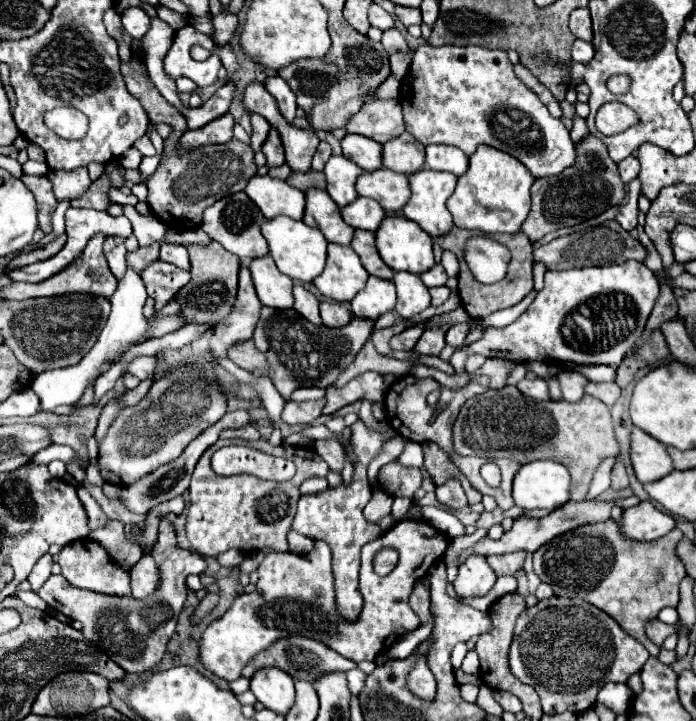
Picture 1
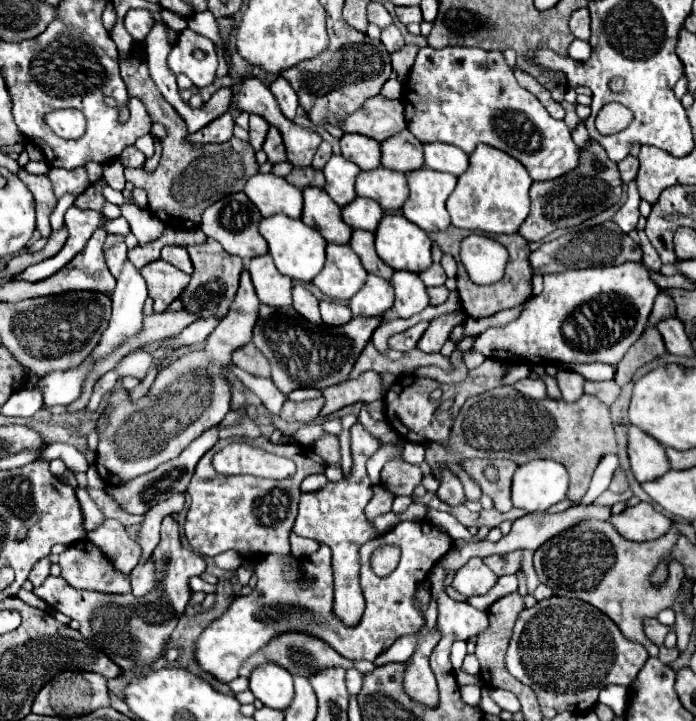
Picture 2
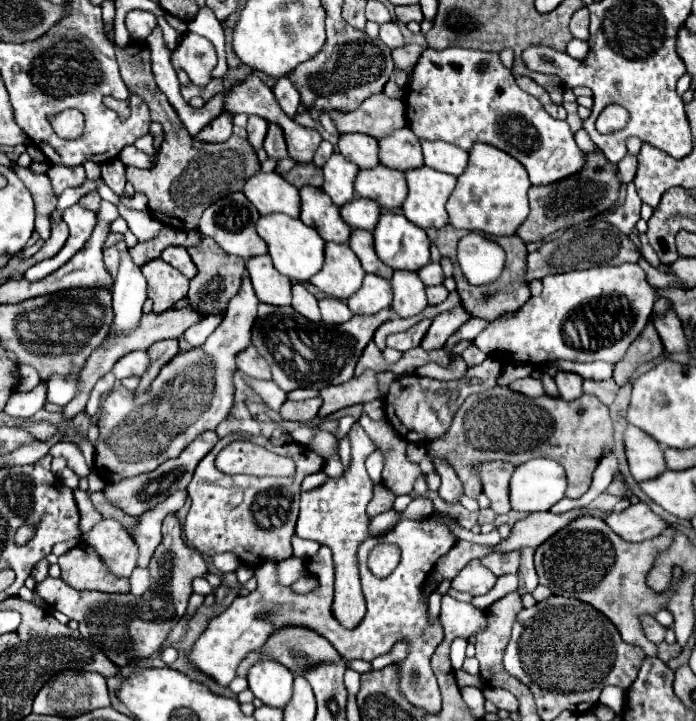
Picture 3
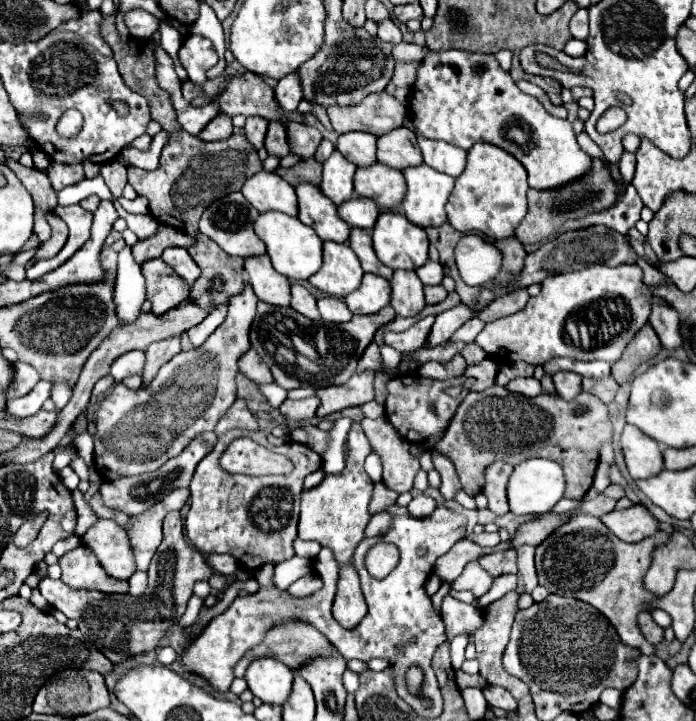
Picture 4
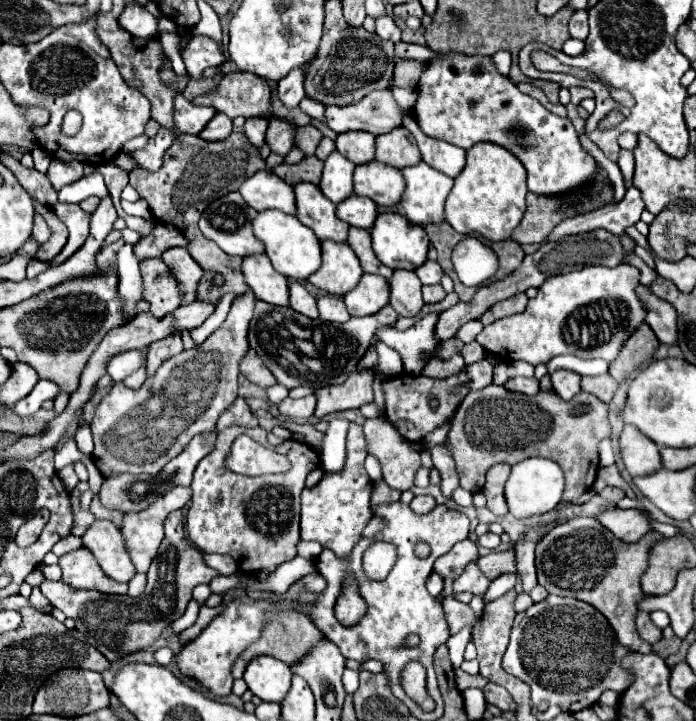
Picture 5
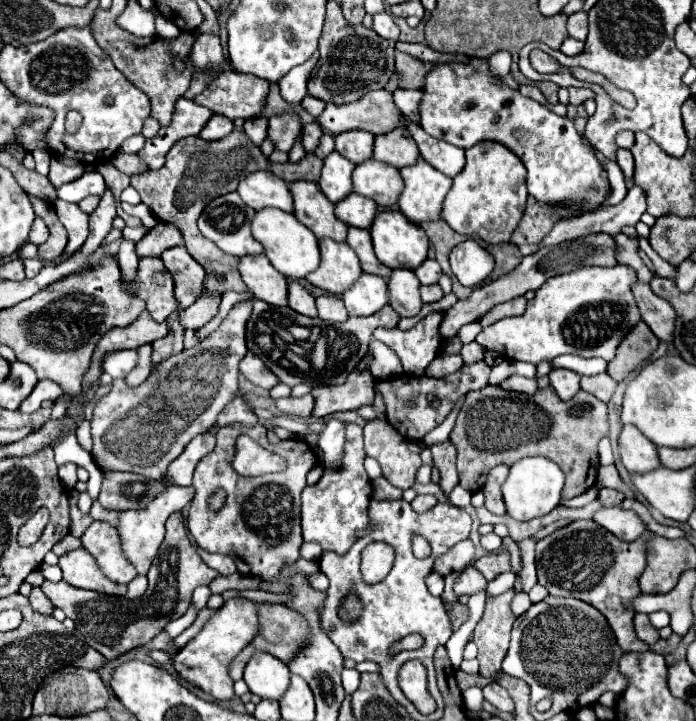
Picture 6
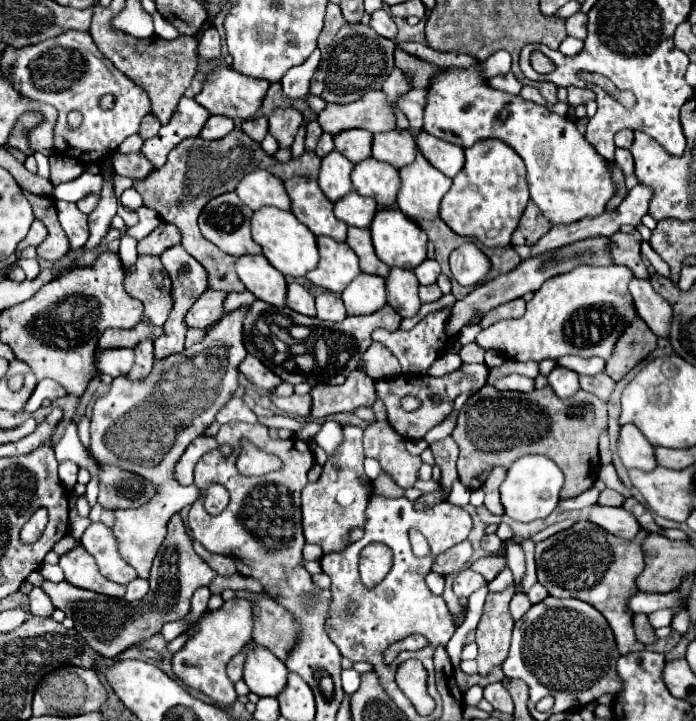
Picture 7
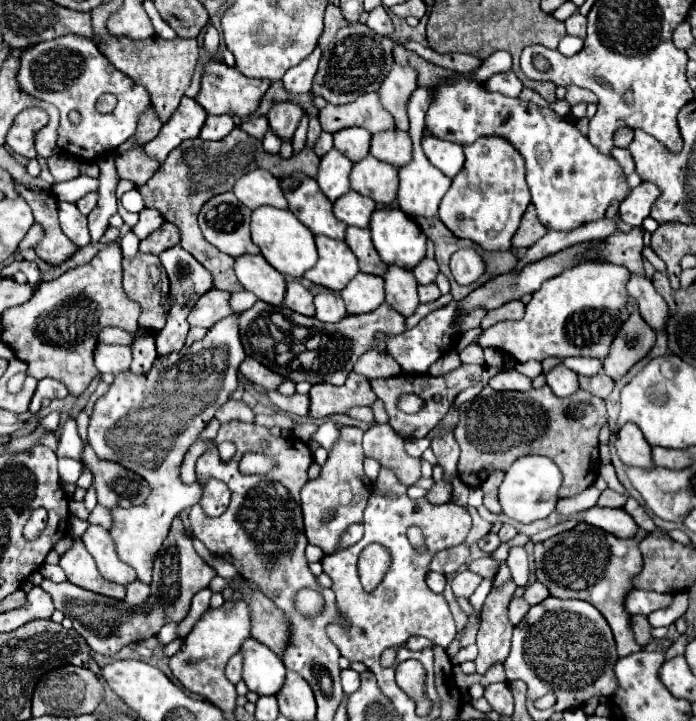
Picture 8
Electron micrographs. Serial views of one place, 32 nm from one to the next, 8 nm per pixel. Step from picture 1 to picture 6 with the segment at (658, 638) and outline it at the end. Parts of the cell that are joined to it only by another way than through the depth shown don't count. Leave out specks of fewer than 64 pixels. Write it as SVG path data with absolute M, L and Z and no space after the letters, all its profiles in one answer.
M636 614L634 626L636 626L636 634L638 634L638 638L640 638L642 642L646 642L646 644L652 646L654 642L660 640L660 634L658 634L658 630L650 624L648 614Z

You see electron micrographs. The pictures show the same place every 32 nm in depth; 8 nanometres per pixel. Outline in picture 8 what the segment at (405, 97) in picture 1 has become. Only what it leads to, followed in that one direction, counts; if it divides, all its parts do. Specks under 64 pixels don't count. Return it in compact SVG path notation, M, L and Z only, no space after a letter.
M454 72L454 76L434 88L426 112L426 130L436 138L462 146L482 136L502 136L508 140L526 160L526 182L530 186L532 204L546 228L552 230L570 230L588 220L598 220L606 214L612 200L622 202L630 192L620 164L600 154L588 138L580 134L574 122L532 102L488 92L486 86L474 78L474 72Z

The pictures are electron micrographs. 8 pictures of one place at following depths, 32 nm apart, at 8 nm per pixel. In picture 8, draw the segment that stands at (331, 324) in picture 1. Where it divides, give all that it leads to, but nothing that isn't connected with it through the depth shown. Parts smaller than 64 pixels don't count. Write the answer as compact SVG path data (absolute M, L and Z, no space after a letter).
M320 292L314 296L316 306L316 318L322 322L340 322L346 318L346 308L342 298L336 292Z

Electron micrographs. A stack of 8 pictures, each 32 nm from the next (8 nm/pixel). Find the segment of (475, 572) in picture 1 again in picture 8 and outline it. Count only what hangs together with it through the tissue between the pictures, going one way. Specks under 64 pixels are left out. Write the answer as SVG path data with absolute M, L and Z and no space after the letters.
M460 570L454 580L452 580L452 590L456 596L464 596L464 598L470 598L472 592L480 586L482 582L482 576L480 574L474 574L470 570Z

